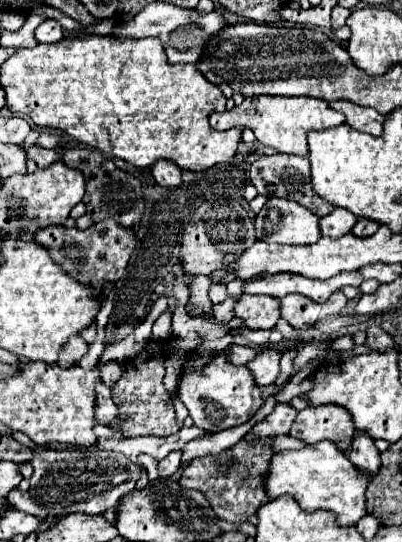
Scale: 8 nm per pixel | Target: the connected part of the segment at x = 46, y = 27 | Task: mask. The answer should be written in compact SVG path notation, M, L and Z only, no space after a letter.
M46 19L46 21L40 23L38 29L36 29L36 39L38 39L40 43L56 43L56 41L60 41L62 37L64 37L64 29L62 29L62 25L60 25L58 21L54 21L54 19Z

